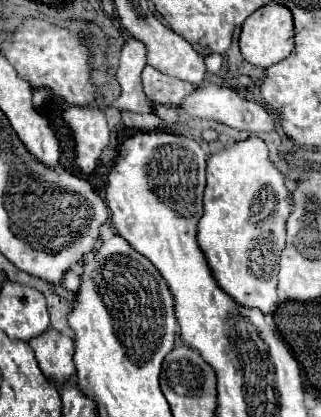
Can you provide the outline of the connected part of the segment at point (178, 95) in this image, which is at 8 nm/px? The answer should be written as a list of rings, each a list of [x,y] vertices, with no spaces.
[[[146,66],[142,72],[142,82],[144,82],[144,92],[154,104],[172,104],[180,106],[182,100],[196,90],[194,84],[182,82],[178,78],[170,78],[162,72],[158,72],[152,66]]]

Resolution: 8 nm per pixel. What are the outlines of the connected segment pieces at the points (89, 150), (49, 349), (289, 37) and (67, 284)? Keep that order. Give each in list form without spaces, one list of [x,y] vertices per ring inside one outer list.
[[[72,106],[64,110],[64,122],[76,138],[76,164],[82,174],[90,174],[108,144],[104,110],[98,106]]]
[[[46,330],[38,338],[30,340],[30,346],[36,354],[40,370],[54,382],[62,384],[76,374],[72,362],[74,342],[68,336],[62,336],[58,330]]]
[[[268,2],[266,6],[258,8],[252,16],[246,18],[240,34],[240,50],[242,56],[260,68],[268,68],[280,60],[284,60],[294,48],[294,20],[292,12],[278,2]]]
[[[74,266],[70,268],[70,272],[66,272],[64,280],[62,280],[62,288],[66,290],[72,290],[72,292],[78,292],[80,290],[80,284],[82,284],[82,266]]]

